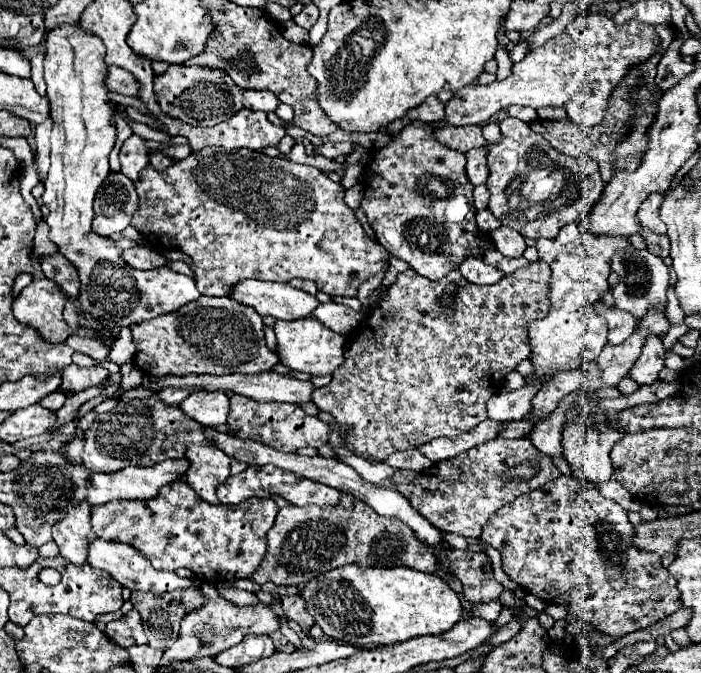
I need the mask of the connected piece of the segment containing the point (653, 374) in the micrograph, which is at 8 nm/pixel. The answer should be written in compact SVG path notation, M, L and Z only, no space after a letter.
M649 338L642 348L640 357L630 370L629 377L639 386L653 384L663 368L663 358L665 358L663 342L659 342L659 338Z

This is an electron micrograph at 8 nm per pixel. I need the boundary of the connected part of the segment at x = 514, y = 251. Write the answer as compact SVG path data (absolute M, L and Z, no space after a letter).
M501 226L497 228L493 234L491 234L497 250L503 254L503 256L509 256L509 258L515 258L515 256L521 256L523 250L527 248L525 244L525 238L513 230L513 228L507 228L507 226Z

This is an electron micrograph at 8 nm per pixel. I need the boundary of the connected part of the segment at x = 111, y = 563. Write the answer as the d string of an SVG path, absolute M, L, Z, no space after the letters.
M95 538L89 546L89 564L93 568L99 568L103 572L107 572L111 578L115 578L123 588L133 590L153 590L155 594L165 594L171 590L179 590L179 588L189 588L193 586L193 582L189 578L181 578L175 572L161 572L155 570L133 546L127 544L119 544L119 542L103 542L101 538Z

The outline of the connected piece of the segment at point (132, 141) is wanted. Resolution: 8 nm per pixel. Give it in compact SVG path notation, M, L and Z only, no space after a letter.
M135 134L129 140L125 140L125 144L121 146L119 160L121 160L121 174L125 174L129 180L137 180L141 170L147 166L145 140Z

